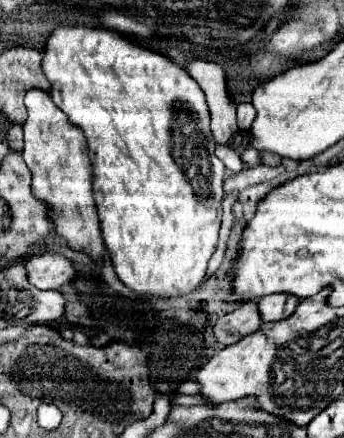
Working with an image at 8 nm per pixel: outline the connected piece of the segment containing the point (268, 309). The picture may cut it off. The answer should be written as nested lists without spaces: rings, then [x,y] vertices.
[[[283,293],[267,295],[267,297],[259,299],[261,319],[263,321],[281,321],[281,319],[287,319],[295,311],[299,301],[301,299],[295,299],[293,295],[283,295]]]

